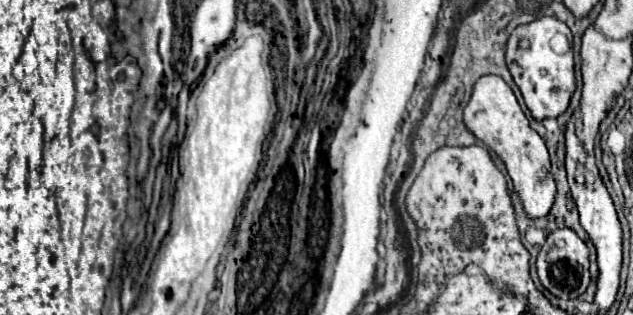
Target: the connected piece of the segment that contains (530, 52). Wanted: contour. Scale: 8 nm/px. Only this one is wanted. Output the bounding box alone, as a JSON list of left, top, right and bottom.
[506,17,576,119]

